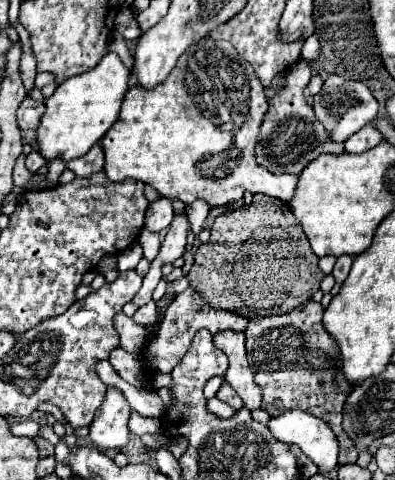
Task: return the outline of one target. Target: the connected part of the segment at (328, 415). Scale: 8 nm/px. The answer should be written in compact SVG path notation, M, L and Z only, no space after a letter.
M310 299L284 315L250 319L244 331L248 361L262 389L262 409L268 411L268 415L276 417L288 409L302 409L320 417L340 441L338 463L356 463L358 449L342 429L344 401L352 389L340 373L340 347L322 327L322 313L324 307Z

